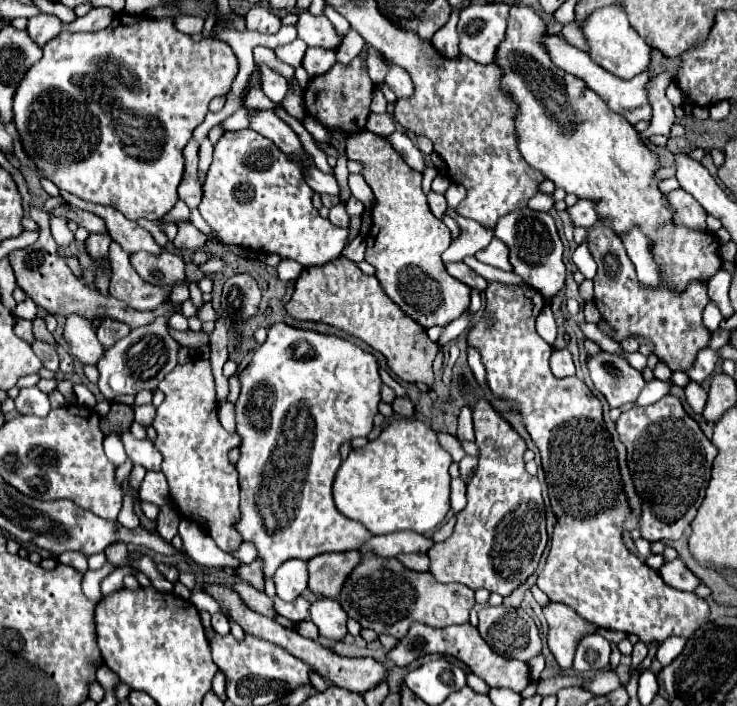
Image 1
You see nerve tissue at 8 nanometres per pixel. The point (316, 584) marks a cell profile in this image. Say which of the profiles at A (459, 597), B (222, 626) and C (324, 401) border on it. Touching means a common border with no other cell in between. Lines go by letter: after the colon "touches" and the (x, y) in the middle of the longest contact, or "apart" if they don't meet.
A: touches (347, 577)
B: apart
C: touches (333, 552)

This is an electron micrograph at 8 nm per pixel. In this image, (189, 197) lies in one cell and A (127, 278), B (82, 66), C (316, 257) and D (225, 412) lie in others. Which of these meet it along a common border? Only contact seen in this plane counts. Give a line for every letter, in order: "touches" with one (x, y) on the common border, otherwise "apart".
A: apart
B: touches (183, 168)
C: touches (201, 196)
D: apart

